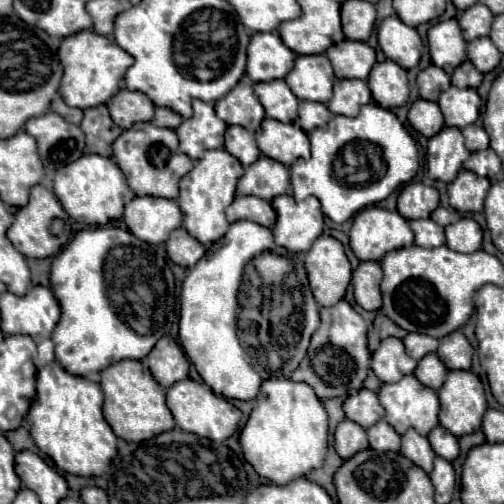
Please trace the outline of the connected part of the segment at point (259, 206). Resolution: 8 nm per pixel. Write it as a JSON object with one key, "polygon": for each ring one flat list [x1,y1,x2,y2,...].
{"polygon":[[237,196,225,210,227,220,229,222,237,222,237,220,251,220,257,222,265,228,271,228,275,222,275,214,273,208,267,200,261,200,257,196]]}

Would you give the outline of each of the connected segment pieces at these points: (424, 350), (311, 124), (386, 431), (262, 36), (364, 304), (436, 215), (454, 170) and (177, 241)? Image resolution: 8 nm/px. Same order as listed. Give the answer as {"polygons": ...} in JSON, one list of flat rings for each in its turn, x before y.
{"polygons":[[[407,334,403,338,405,350,413,360,421,360,425,354,431,354,437,350,439,340,437,338,429,338,427,334]],[[309,100,299,102,299,122,305,132,311,132,315,128,325,126,325,122,329,122,329,118,331,118,331,112,327,110,325,104,309,102]],[[385,420,367,428,367,436,369,436,371,448,379,450,379,452,387,452,387,450,397,452,401,446,401,436]],[[257,32,247,48,247,76,253,82,285,78,293,68,295,54,281,42,277,32]],[[361,262,353,272,353,294,355,302,363,310,379,310,381,308,381,266,379,262]],[[439,206,439,208,431,214,431,220,433,220,433,222,437,222,439,226,447,226,447,224,451,224,451,222,455,220,455,216,453,216,453,212,451,212,451,210,447,210,447,208]],[[443,128,441,134,429,138,427,148,427,168,431,180,453,182,457,178,463,162,471,156,471,152,463,144,461,130]],[[177,228,167,240,167,254,175,264,191,268,205,256,205,246,201,246,201,242,189,236,185,228]]]}

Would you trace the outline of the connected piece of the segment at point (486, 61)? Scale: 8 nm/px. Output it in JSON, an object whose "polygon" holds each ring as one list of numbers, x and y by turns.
{"polygon":[[477,38,467,44,467,58,481,74,487,74,499,64,501,52,493,46,491,38]]}

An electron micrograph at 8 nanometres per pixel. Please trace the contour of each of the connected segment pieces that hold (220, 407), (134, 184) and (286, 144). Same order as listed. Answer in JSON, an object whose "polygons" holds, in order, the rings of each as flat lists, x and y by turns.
{"polygons":[[[185,378,167,390,167,406,173,412,173,418,181,430,193,432,213,442,223,442,229,436,233,436,241,420,241,412,233,404,229,404,221,396,215,396,213,390,209,390,209,386,193,382,191,378]],[[143,122,125,130,117,142,113,142,113,156,117,166,123,170,129,188,137,196,159,196,175,200,179,196,179,180,193,168,187,154,177,154,177,146,179,140,173,130,153,126,153,122]],[[265,118,255,132,261,154,273,158,285,166,291,166,297,158,309,158,309,138,295,124,283,124,273,118]]]}

